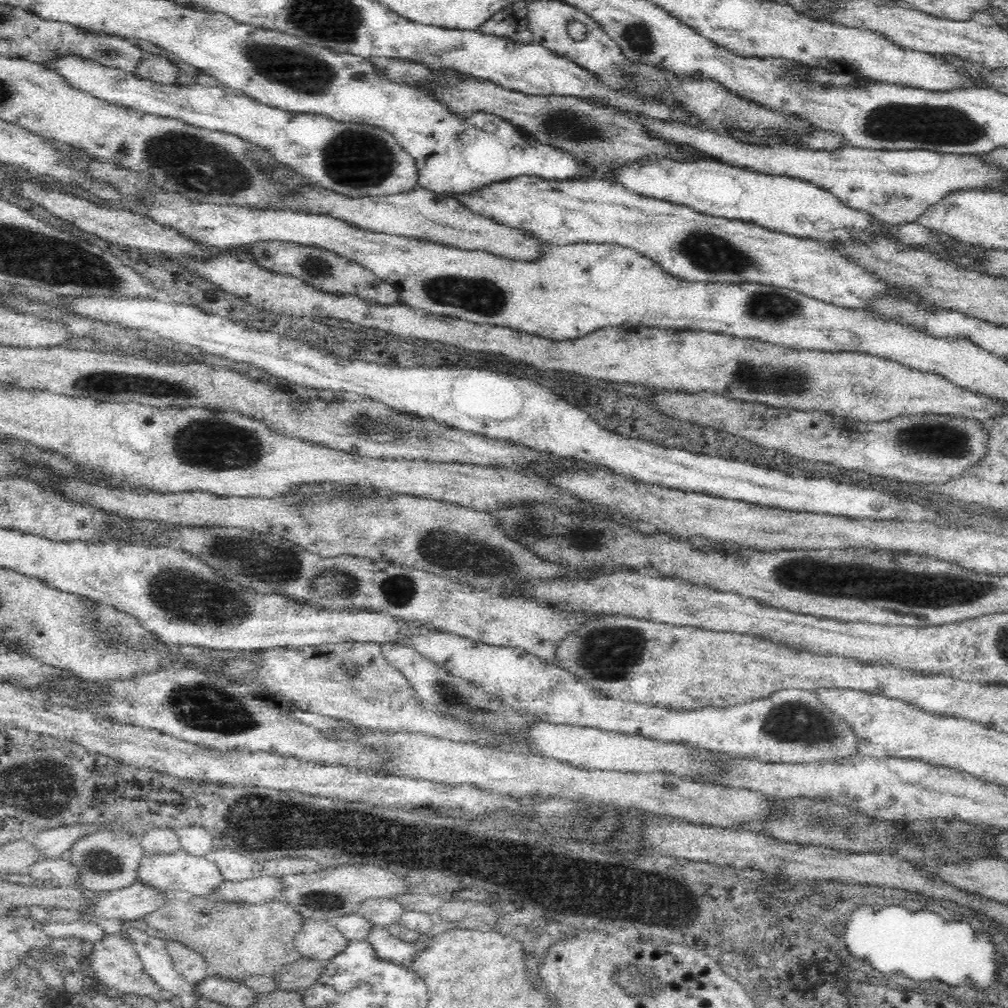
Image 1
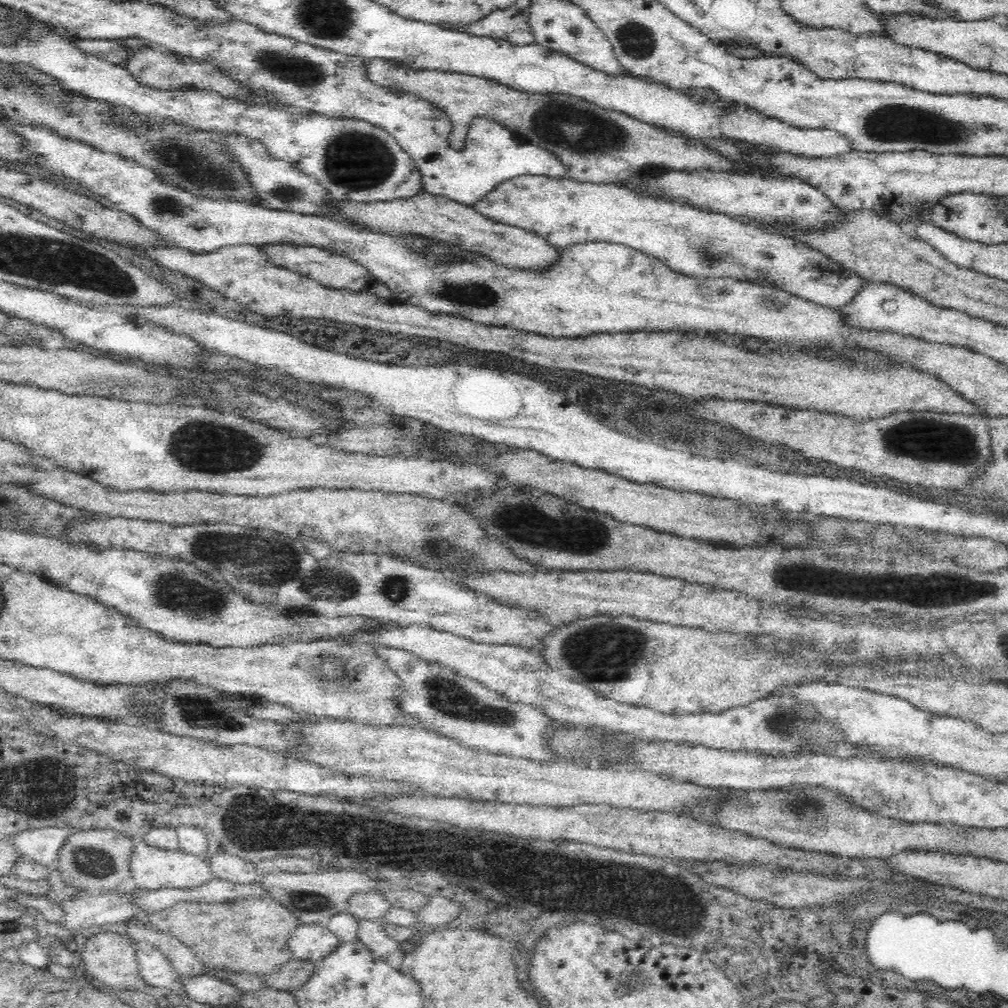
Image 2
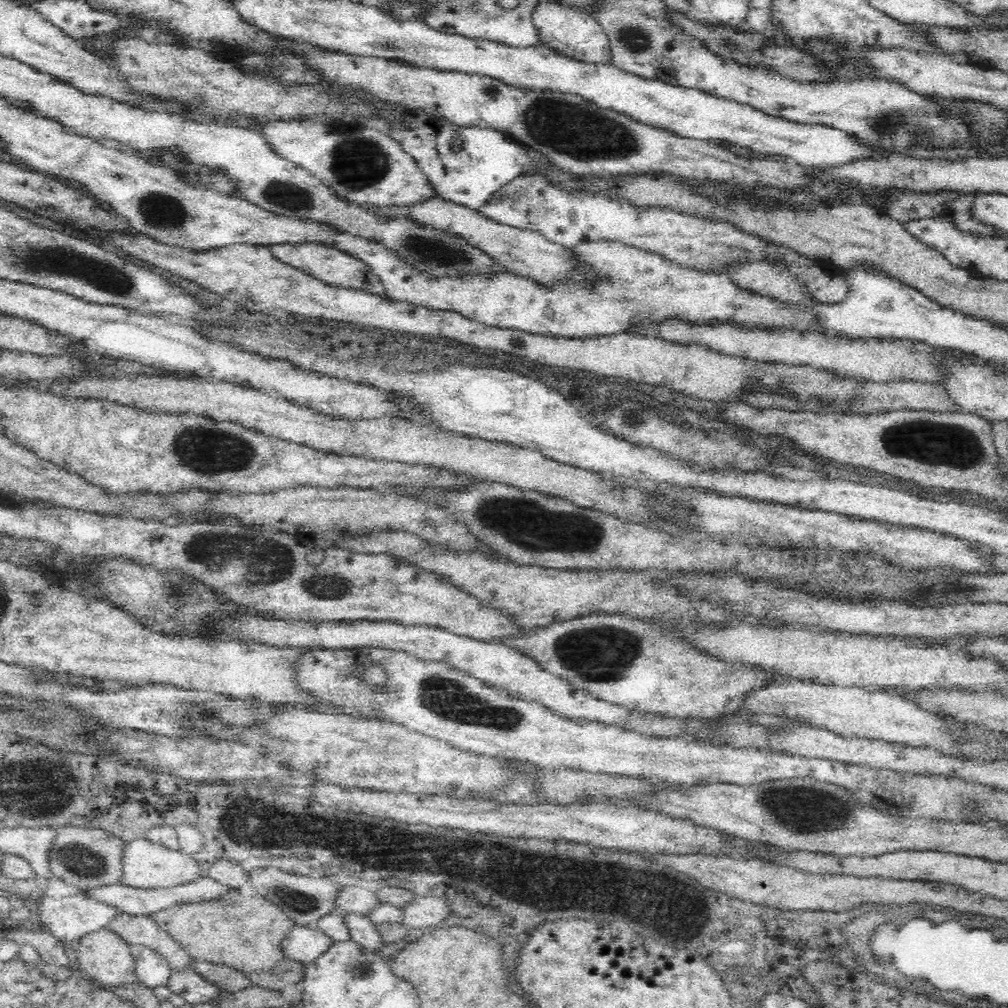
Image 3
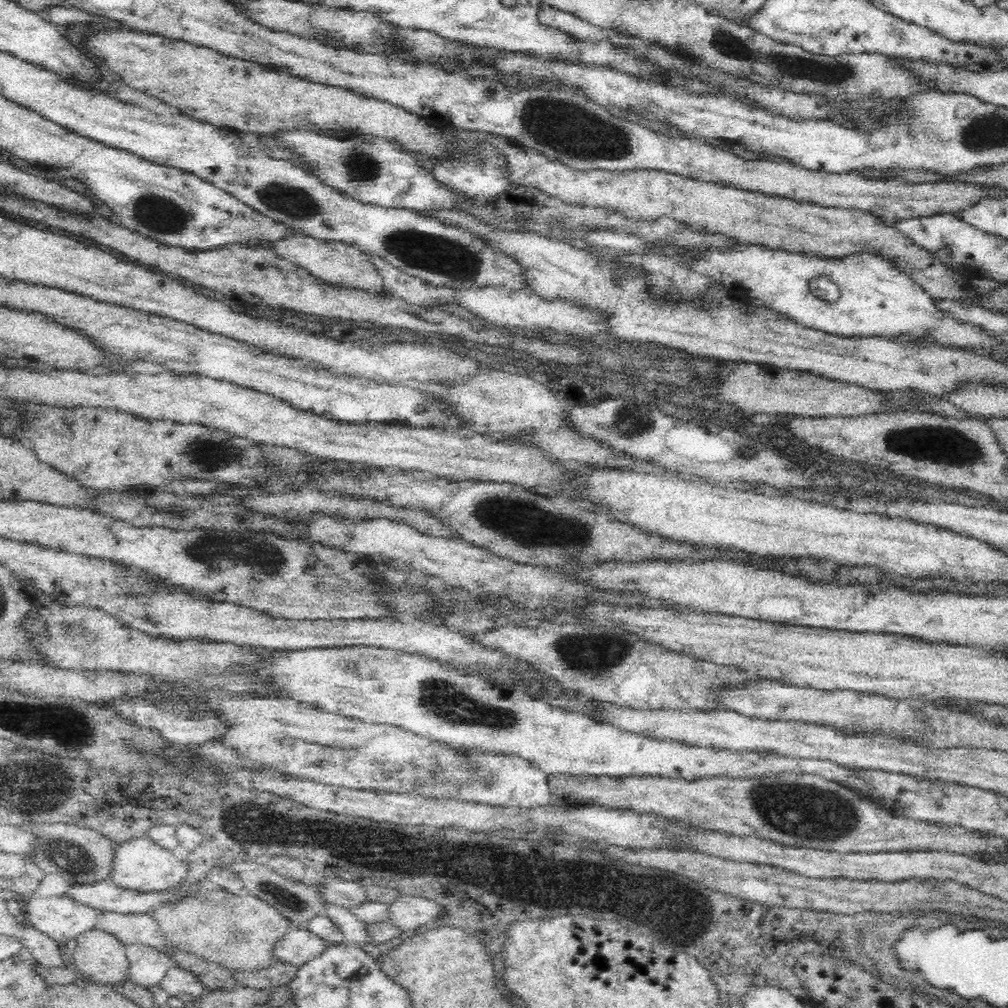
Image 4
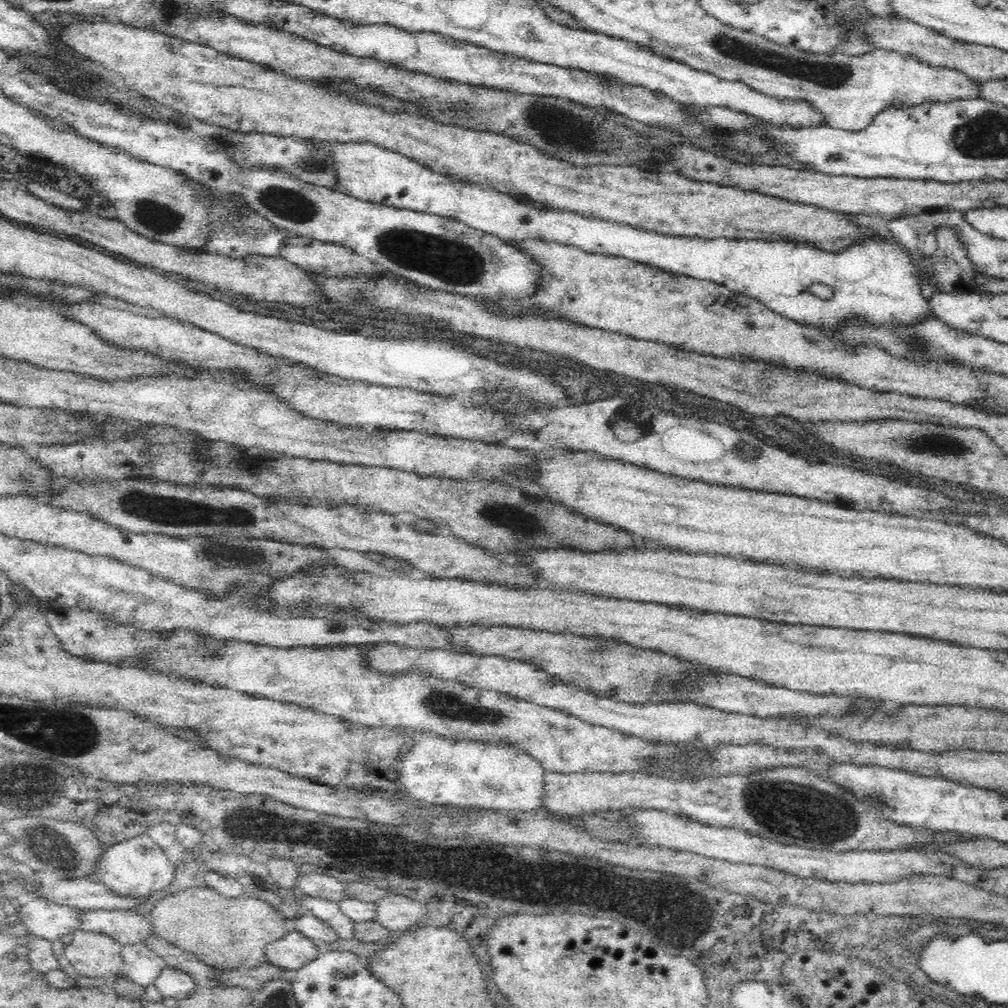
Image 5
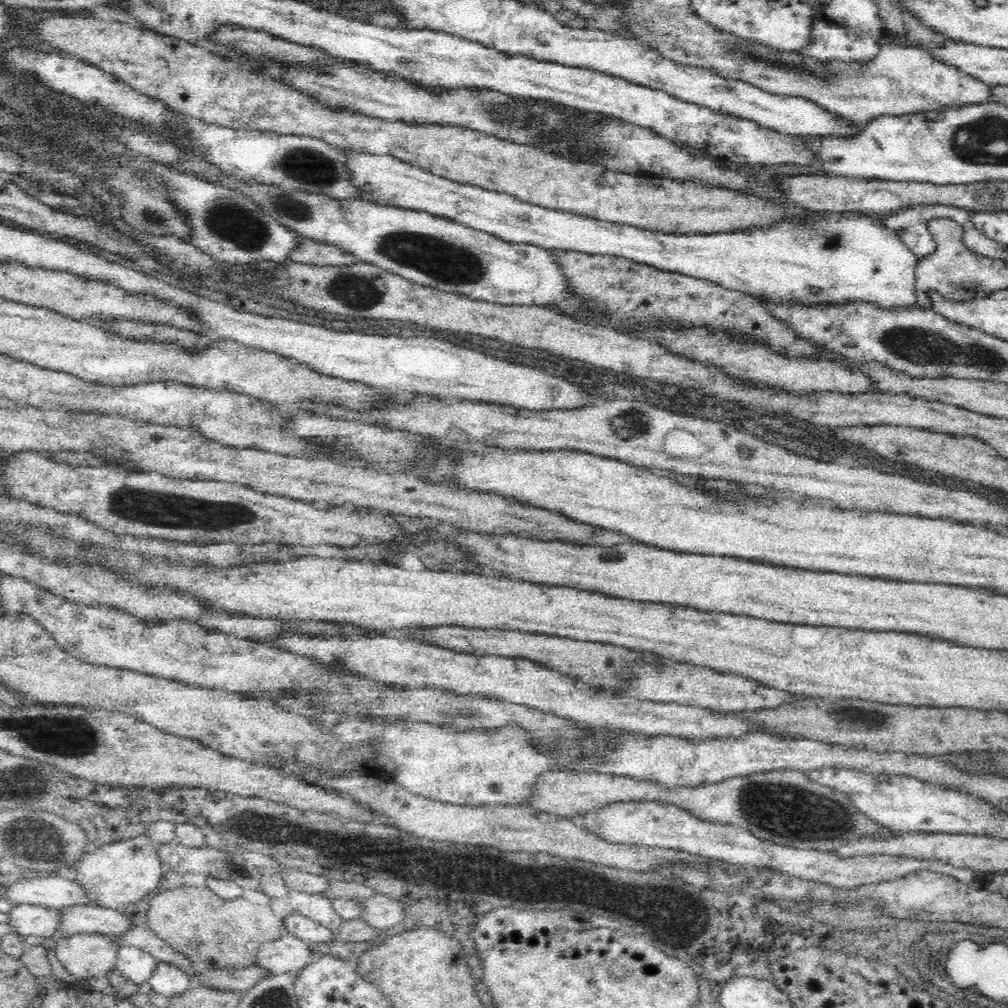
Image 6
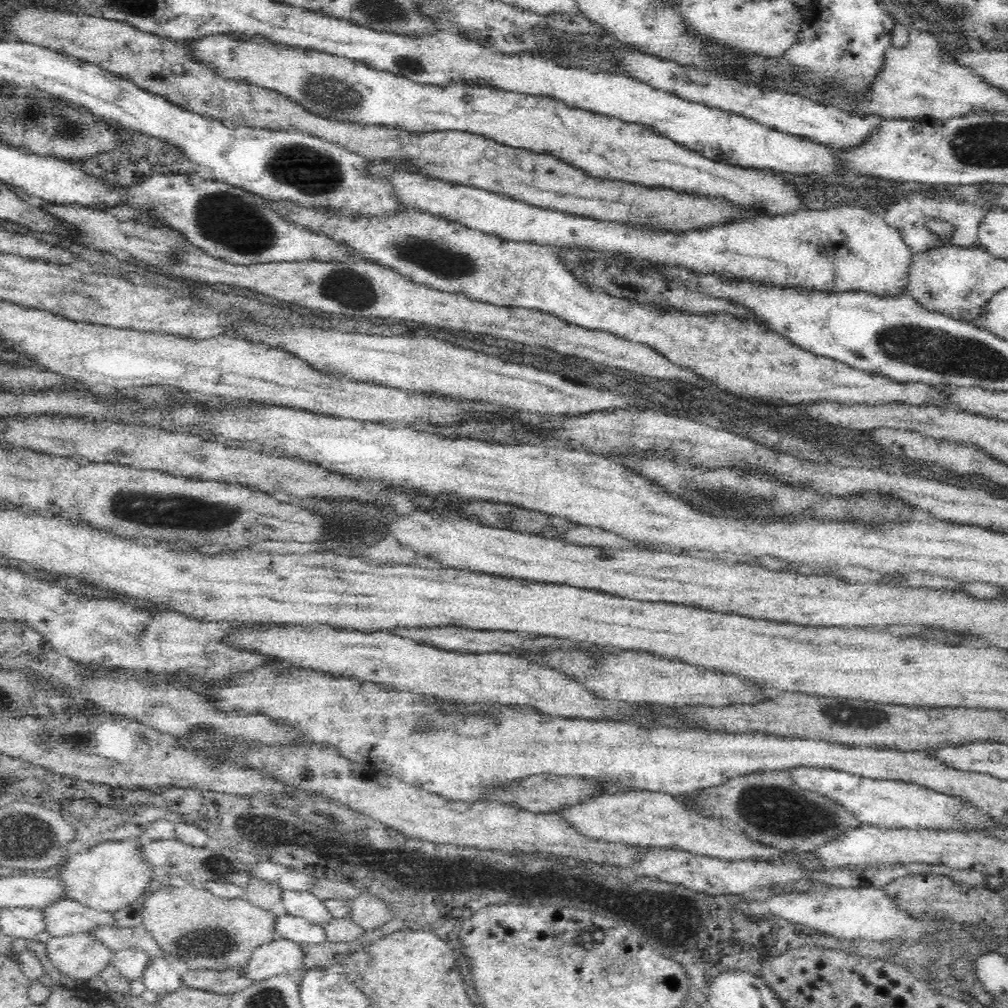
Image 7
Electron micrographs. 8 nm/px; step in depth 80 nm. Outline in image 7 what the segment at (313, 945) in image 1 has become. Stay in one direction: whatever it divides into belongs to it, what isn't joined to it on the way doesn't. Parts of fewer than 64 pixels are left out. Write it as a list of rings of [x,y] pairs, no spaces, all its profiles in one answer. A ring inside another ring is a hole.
[[[280,938],[254,949],[248,964],[241,968],[252,982],[256,982],[286,973],[295,976],[302,966],[302,945],[294,940]]]

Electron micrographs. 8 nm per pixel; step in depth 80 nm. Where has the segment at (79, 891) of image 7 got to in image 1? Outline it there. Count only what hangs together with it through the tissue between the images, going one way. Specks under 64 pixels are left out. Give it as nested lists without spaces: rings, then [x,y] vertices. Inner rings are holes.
[[[182,848],[174,854],[164,854],[164,856],[144,854],[140,870],[138,870],[138,880],[156,885],[164,891],[186,890],[186,892],[192,892],[196,896],[208,897],[216,894],[216,890],[222,888],[224,882],[228,881],[226,877],[222,876],[222,871],[216,863],[206,857],[188,854]]]

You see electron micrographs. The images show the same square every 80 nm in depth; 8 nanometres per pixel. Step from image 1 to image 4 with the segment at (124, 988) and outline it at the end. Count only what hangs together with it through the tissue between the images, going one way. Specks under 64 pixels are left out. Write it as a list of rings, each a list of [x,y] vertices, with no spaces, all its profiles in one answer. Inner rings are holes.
[[[96,928],[76,938],[72,958],[80,972],[94,982],[118,984],[130,978],[126,948],[113,934]]]

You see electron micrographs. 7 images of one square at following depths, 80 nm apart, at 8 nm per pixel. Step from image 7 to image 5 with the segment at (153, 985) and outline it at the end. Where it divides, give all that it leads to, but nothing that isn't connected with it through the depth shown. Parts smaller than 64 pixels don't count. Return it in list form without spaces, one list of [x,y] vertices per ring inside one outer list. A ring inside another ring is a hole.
[[[170,966],[160,972],[154,984],[162,996],[178,1001],[192,996],[197,989],[200,989],[192,975]]]

